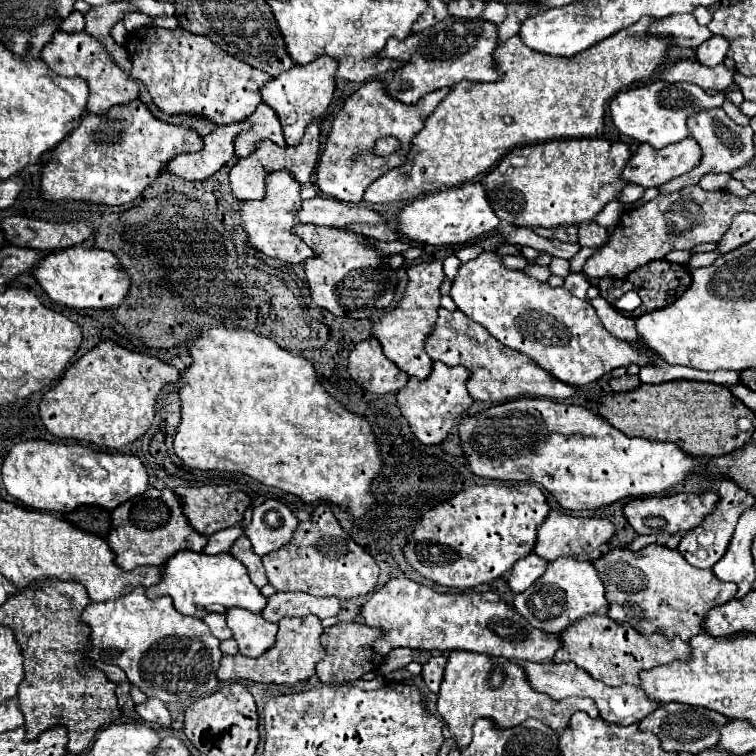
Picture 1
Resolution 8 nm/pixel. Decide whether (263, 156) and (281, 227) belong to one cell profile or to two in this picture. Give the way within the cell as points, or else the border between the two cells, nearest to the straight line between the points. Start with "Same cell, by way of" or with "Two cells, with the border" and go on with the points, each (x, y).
Two cells, with the border (242, 201), (260, 200), (263, 198), (266, 190), (264, 187), (264, 177), (268, 173), (279, 170), (290, 172), (291, 176), (302, 185)

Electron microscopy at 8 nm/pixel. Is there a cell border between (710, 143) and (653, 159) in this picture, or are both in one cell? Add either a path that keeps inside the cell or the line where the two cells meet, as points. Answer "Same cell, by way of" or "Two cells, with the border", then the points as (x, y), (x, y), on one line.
Two cells, with the border (693, 169), (701, 163), (702, 150), (700, 149), (699, 144), (697, 144), (697, 141), (694, 138), (690, 137)

